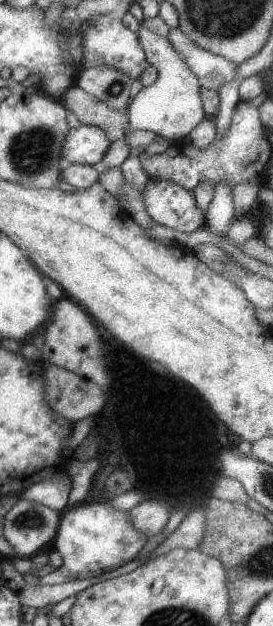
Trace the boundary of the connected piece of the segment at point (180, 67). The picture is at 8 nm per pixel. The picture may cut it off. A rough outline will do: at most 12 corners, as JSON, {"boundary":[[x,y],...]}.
{"boundary":[[142,26],[158,71],[127,105],[125,130],[170,144],[206,117],[199,80],[168,38]]}

